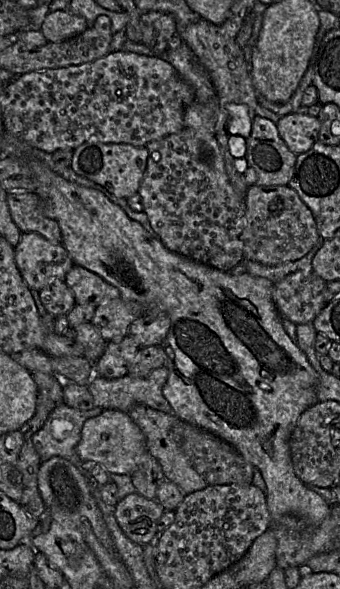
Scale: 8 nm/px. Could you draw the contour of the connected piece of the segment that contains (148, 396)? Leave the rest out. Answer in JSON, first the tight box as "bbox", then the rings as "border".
{"bbox":[88,365,174,415],"border":[[[163,365],[142,378],[129,374],[116,379],[93,376],[88,388],[94,406],[104,410],[116,409],[128,413],[135,404],[142,403],[152,409],[174,415],[171,405],[163,396],[167,377],[168,368]]]}

